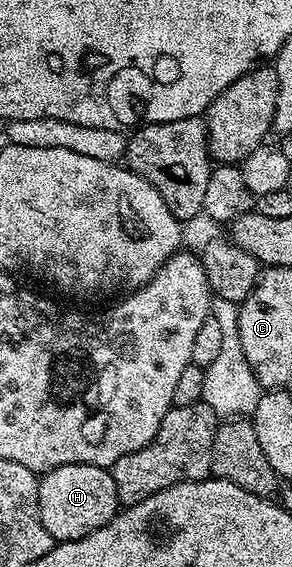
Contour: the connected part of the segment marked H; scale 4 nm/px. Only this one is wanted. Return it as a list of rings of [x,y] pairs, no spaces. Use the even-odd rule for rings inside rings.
[[[64,465],[55,467],[50,473],[38,480],[39,515],[43,519],[43,527],[47,527],[54,542],[74,541],[99,527],[103,527],[119,512],[119,502],[115,491],[115,479],[109,469],[100,469],[97,465]]]

